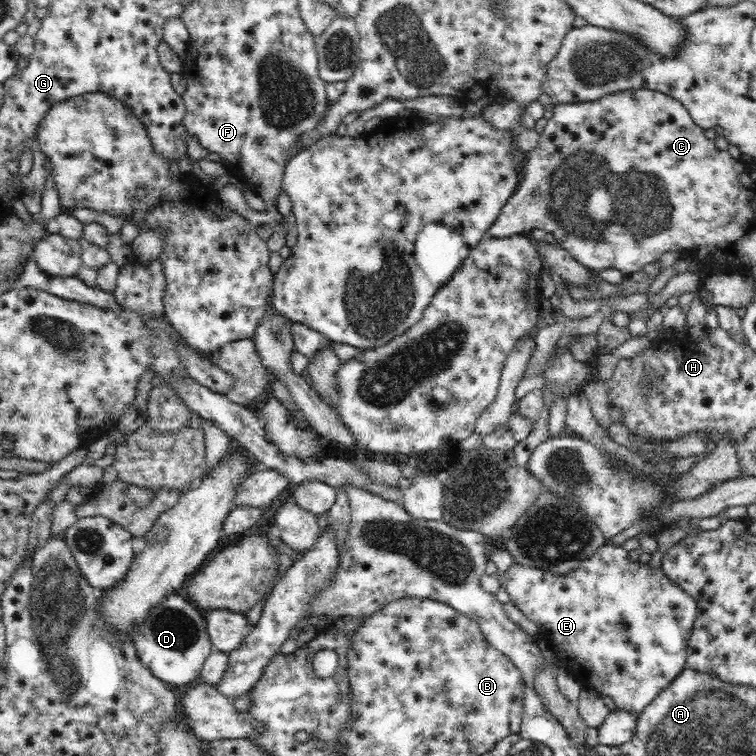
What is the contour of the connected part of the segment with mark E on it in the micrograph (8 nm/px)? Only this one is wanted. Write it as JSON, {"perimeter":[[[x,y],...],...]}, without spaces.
{"perimeter":[[[601,546],[594,555],[582,560],[576,569],[566,573],[552,573],[548,572],[547,569],[515,562],[498,578],[501,585],[510,594],[511,602],[537,625],[539,636],[548,639],[554,650],[554,655],[560,658],[561,666],[566,667],[581,684],[588,682],[603,696],[610,696],[618,709],[641,713],[687,667],[686,647],[689,643],[688,640],[694,620],[696,620],[697,603],[687,592],[684,592],[683,588],[680,588],[675,581],[672,581],[662,568],[654,570],[650,566],[638,564],[638,562],[630,559],[628,553],[622,546]]]}

